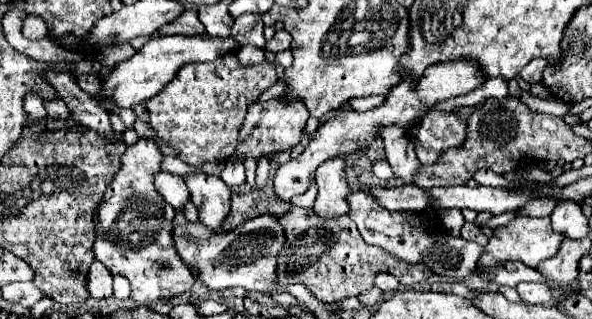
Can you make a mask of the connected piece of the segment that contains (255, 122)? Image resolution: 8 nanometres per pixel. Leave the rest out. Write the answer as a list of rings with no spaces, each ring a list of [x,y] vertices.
[[[271,99],[265,103],[253,103],[247,111],[247,117],[239,131],[239,141],[235,147],[235,157],[259,159],[263,155],[273,155],[281,151],[289,151],[301,139],[301,131],[309,119],[309,111],[301,103],[279,103],[279,99]]]

